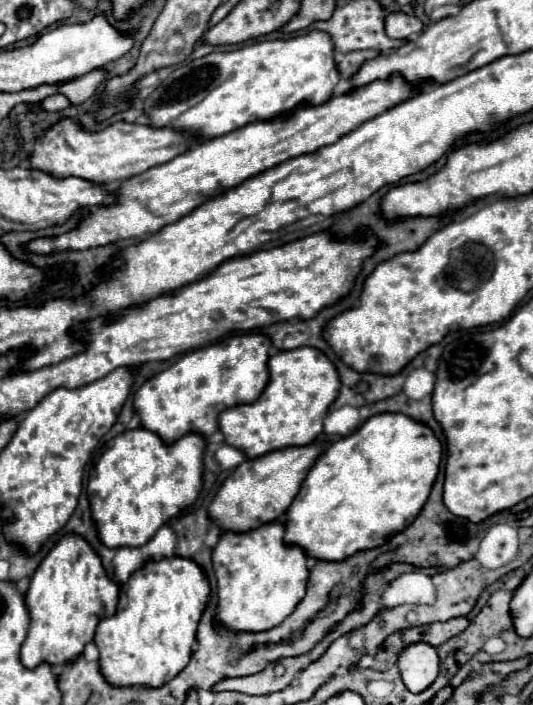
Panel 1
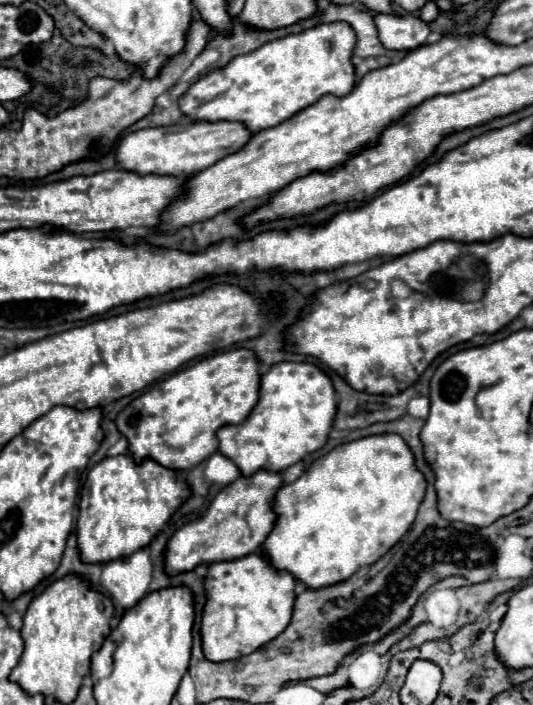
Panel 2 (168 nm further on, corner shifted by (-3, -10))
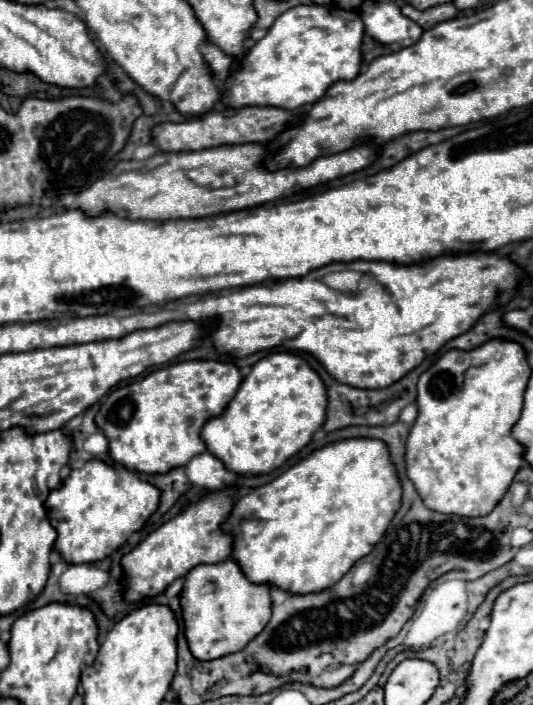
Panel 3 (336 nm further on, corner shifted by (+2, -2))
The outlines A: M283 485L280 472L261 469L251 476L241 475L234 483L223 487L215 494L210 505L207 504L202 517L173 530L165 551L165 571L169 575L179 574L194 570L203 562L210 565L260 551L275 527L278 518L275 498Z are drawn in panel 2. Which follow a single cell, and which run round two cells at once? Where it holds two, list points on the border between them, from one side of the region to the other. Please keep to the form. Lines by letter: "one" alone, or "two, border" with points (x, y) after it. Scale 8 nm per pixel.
A: one

